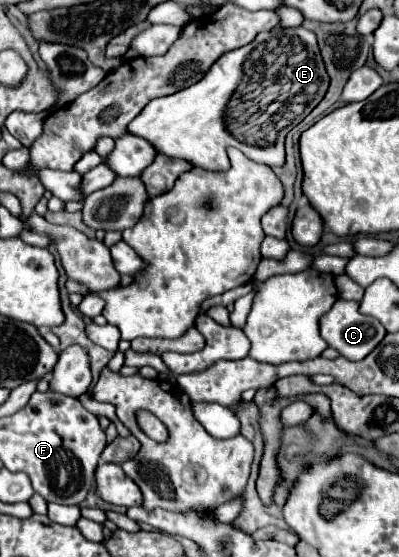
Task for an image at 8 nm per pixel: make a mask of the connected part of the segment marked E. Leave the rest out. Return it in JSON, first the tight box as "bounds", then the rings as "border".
{"bounds":[129,27,329,171],"border":[[[275,27],[273,31],[259,33],[249,45],[225,53],[211,65],[203,79],[169,97],[153,99],[135,119],[129,123],[129,133],[149,139],[155,149],[167,157],[187,159],[193,167],[209,171],[225,171],[229,165],[227,147],[237,147],[249,159],[265,163],[269,167],[285,163],[285,135],[299,121],[309,115],[325,97],[329,87],[329,75],[319,55],[317,37],[305,27]]]}

